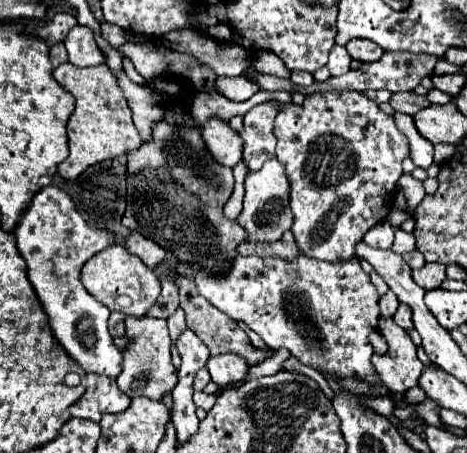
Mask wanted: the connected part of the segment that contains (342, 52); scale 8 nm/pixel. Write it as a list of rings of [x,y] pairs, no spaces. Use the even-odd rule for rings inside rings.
[[[334,46],[330,50],[330,60],[328,60],[326,66],[328,66],[328,70],[330,70],[332,76],[342,76],[342,74],[346,74],[350,70],[350,62],[352,62],[352,58],[346,52],[346,48]]]

